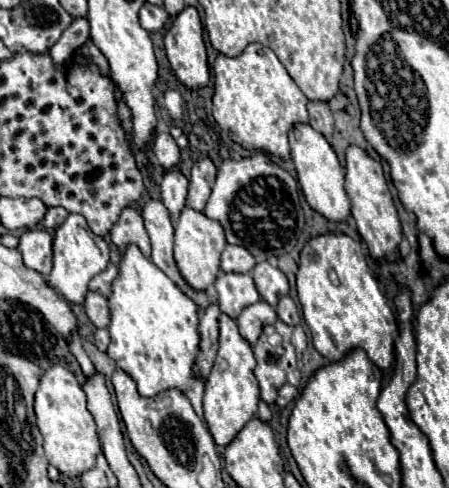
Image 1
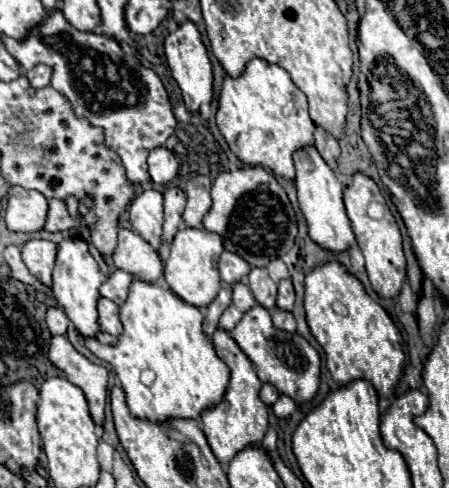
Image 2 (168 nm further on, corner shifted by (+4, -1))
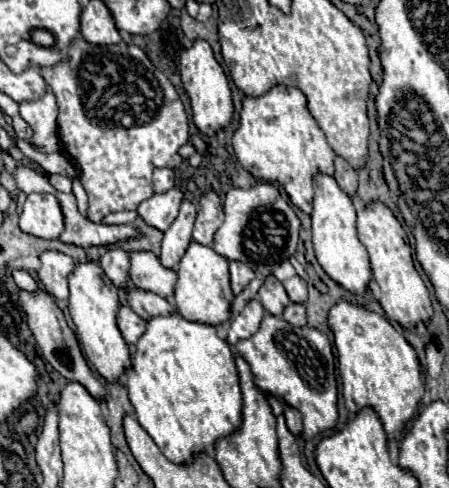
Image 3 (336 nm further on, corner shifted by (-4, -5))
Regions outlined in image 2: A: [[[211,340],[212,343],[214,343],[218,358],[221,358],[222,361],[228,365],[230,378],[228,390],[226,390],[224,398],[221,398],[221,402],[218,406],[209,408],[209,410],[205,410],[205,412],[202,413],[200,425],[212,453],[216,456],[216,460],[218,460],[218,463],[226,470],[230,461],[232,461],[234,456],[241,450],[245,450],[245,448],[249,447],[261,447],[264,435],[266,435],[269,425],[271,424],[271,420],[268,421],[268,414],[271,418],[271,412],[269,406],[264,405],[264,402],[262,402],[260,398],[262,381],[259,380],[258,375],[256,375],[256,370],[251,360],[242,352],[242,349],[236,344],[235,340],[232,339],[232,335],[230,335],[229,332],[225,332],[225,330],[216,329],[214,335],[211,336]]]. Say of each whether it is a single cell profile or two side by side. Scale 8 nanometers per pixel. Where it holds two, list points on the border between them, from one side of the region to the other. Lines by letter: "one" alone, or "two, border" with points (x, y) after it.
A: one

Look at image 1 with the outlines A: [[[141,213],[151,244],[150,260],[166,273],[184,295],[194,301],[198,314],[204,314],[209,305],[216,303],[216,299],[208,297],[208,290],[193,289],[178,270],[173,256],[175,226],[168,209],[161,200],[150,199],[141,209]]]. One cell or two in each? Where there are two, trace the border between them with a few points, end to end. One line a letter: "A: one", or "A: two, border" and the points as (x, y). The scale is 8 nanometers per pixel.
A: one

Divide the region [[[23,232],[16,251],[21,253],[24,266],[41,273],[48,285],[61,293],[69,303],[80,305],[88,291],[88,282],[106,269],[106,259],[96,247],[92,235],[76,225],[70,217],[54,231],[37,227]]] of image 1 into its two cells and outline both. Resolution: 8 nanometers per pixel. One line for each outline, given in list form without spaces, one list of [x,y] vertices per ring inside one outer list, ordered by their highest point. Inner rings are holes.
[[[70,217],[55,228],[52,234],[53,266],[45,280],[52,289],[61,293],[69,303],[80,305],[84,301],[88,291],[88,282],[95,275],[106,269],[106,259],[102,257],[100,249],[96,247],[92,235],[86,229],[80,227],[80,225],[76,225]]]
[[[43,227],[23,231],[17,252],[21,253],[25,267],[41,273],[45,278],[53,266],[53,234]]]

